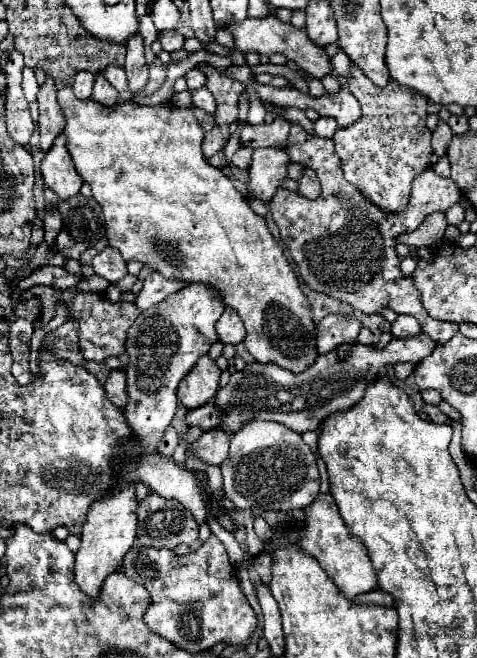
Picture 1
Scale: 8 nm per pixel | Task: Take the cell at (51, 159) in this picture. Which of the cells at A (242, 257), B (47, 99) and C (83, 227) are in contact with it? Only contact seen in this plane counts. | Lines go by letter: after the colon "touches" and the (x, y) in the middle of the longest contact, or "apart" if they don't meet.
A: touches (71, 157)
B: touches (53, 142)
C: touches (68, 197)

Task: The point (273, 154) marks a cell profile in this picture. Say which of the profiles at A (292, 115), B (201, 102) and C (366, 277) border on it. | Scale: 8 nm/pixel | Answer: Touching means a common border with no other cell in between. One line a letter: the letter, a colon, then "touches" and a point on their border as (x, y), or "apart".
A: apart
B: apart
C: touches (288, 154)

